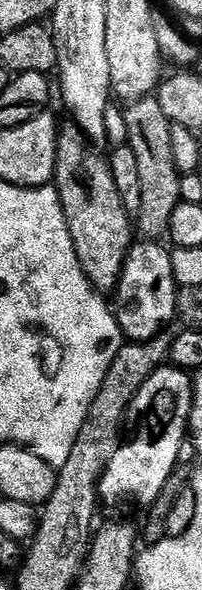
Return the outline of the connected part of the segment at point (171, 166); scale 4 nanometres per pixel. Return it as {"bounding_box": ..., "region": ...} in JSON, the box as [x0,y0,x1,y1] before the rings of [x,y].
{"bounding_box":[121,97,181,241],"region":[[[155,97],[124,99],[121,106],[127,130],[126,146],[131,147],[137,156],[137,170],[141,176],[141,209],[137,213],[137,231],[143,234],[140,236],[144,240],[151,241],[167,235],[169,217],[173,217],[173,209],[177,209],[181,202],[180,173],[173,161],[171,122]]]}

